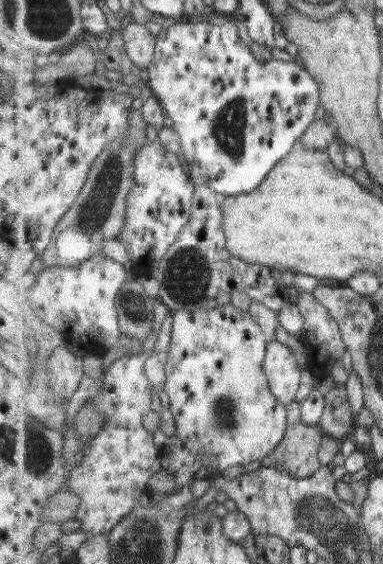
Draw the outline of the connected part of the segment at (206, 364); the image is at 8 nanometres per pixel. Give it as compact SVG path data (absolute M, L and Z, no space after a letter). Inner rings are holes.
M233 302L216 308L178 311L168 365L167 393L171 408L178 420L178 435L169 439L171 463L169 470L182 486L194 486L203 478L215 478L233 466L264 460L284 442L289 432L289 405L282 403L272 391L265 362L269 353L269 340L260 322Z

